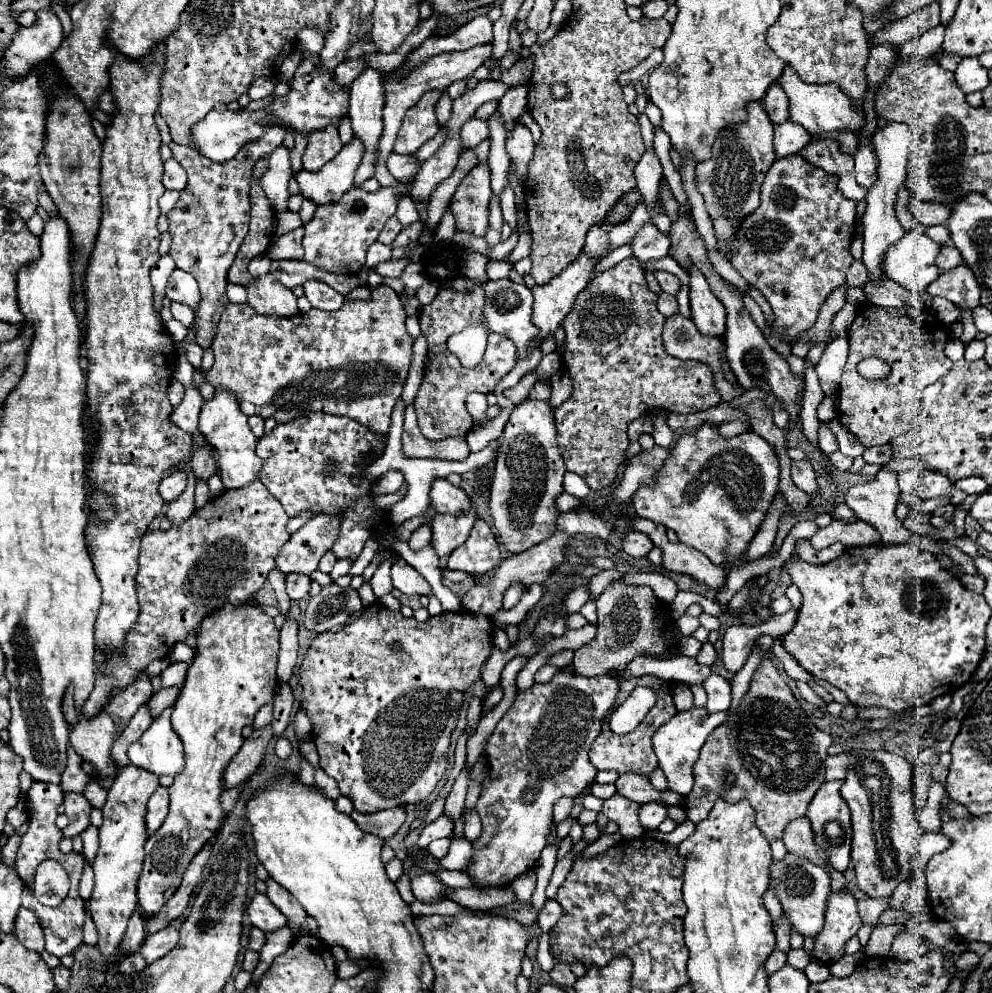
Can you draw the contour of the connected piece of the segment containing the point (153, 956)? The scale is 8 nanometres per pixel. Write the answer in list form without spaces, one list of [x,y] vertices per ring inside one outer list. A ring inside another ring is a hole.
[[[168,927],[168,929],[162,929],[158,933],[148,935],[142,949],[140,949],[140,955],[148,963],[152,963],[152,961],[164,957],[164,953],[170,953],[176,945],[178,945],[178,929]]]

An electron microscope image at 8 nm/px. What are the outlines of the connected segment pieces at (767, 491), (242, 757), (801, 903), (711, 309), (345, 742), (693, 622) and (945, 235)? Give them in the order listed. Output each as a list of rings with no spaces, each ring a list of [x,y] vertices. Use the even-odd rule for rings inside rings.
[[[704,423],[696,433],[684,433],[678,437],[672,447],[672,457],[668,457],[664,469],[660,469],[656,475],[656,485],[652,485],[652,489],[640,489],[640,493],[636,493],[632,499],[632,505],[636,515],[654,523],[662,523],[678,535],[680,543],[698,549],[714,565],[724,565],[732,563],[746,551],[778,491],[778,481],[780,465],[768,441],[764,441],[754,431],[724,439],[712,423]]]
[[[270,723],[260,727],[260,729],[254,729],[254,733],[244,741],[242,749],[230,761],[230,765],[224,773],[226,789],[236,787],[240,781],[244,781],[246,777],[252,775],[252,771],[260,765],[270,739],[272,739],[272,725]]]
[[[790,853],[782,861],[772,861],[770,885],[778,893],[782,909],[788,915],[792,927],[798,929],[804,937],[816,937],[820,933],[820,929],[822,929],[822,923],[824,923],[826,897],[830,893],[830,877],[828,877],[828,873],[822,867],[812,865],[810,861]]]
[[[692,267],[690,275],[690,307],[692,321],[706,337],[726,335],[726,309],[710,291],[704,275]]]
[[[374,603],[374,605],[366,607],[364,613],[356,621],[352,621],[350,625],[344,625],[334,635],[332,633],[316,635],[316,639],[310,643],[310,647],[302,659],[300,683],[302,683],[304,691],[302,691],[300,707],[306,711],[306,715],[312,721],[312,737],[314,737],[316,747],[318,747],[322,771],[326,775],[330,775],[332,779],[336,779],[336,783],[340,787],[340,795],[348,797],[354,803],[354,809],[358,813],[376,813],[376,811],[390,809],[390,807],[418,803],[418,801],[424,801],[436,789],[438,781],[442,779],[442,775],[448,767],[446,753],[450,747],[452,731],[454,731],[456,721],[458,721],[460,707],[464,703],[464,695],[466,695],[468,687],[476,679],[480,679],[480,669],[486,663],[486,659],[490,657],[490,649],[492,649],[492,621],[486,619],[484,615],[474,615],[468,611],[456,611],[456,613],[446,611],[446,613],[440,613],[436,617],[430,617],[426,623],[420,623],[414,617],[406,619],[400,611],[390,611],[382,603]],[[394,641],[400,643],[400,651],[394,651],[394,647],[392,647]]]
[[[684,614],[676,621],[676,625],[684,636],[691,636],[700,626],[700,622],[698,618]]]
[[[944,225],[928,227],[928,229],[926,229],[926,235],[928,235],[932,241],[936,241],[938,245],[946,245],[946,243],[950,243],[950,233],[948,233],[948,229],[946,229]]]

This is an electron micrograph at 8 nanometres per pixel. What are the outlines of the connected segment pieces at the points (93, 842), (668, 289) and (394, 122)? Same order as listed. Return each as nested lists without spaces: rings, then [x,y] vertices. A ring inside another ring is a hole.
[[[88,827],[82,835],[82,841],[84,841],[84,851],[82,855],[88,859],[88,863],[92,865],[92,859],[96,857],[96,849],[98,849],[98,829],[96,827]]]
[[[656,271],[654,275],[656,275],[656,279],[660,281],[660,287],[662,287],[664,293],[676,295],[676,293],[680,291],[680,281],[678,281],[678,277],[674,277],[672,273],[668,273],[668,271]]]
[[[480,45],[480,47],[474,47],[474,49],[468,49],[468,51],[460,51],[460,53],[442,53],[442,55],[436,55],[436,57],[430,57],[428,61],[416,65],[414,69],[410,69],[406,75],[402,77],[396,77],[394,73],[386,73],[384,75],[384,109],[382,109],[382,117],[384,124],[385,134],[382,134],[380,143],[378,145],[376,165],[374,169],[374,177],[382,183],[382,185],[390,185],[394,181],[394,177],[388,173],[386,169],[386,160],[388,155],[392,153],[392,145],[396,143],[396,135],[398,135],[398,129],[402,125],[402,119],[406,115],[406,111],[416,105],[420,101],[420,97],[426,93],[426,91],[432,91],[432,89],[440,89],[440,91],[446,91],[450,83],[458,81],[458,79],[464,79],[468,77],[474,69],[478,69],[486,59],[490,59],[490,53],[492,53],[492,45]]]

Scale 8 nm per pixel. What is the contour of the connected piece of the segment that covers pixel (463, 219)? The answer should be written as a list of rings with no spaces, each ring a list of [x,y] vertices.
[[[480,163],[462,179],[452,197],[450,211],[456,215],[456,229],[486,235],[490,199],[490,167],[488,163]]]

